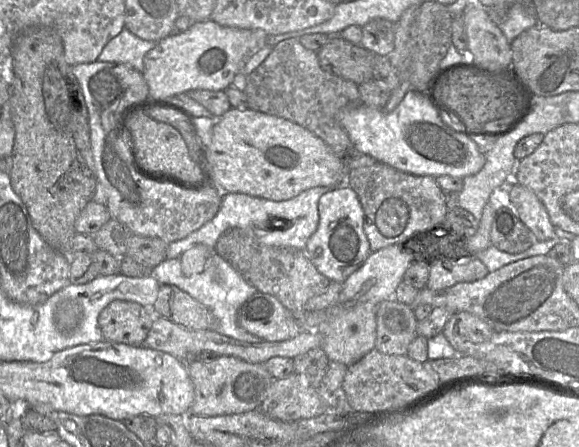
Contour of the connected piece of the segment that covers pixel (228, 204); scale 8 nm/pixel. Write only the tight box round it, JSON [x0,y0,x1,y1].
[169,186,335,251]

